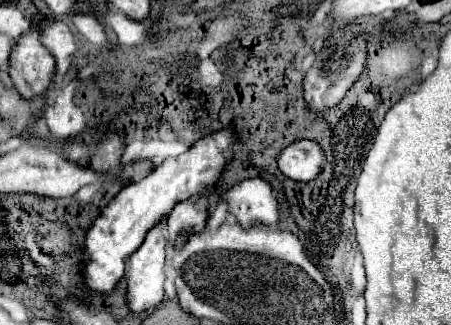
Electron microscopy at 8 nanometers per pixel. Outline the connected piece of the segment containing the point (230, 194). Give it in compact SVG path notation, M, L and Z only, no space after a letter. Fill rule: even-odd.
M260 177L234 185L226 191L224 201L230 205L230 213L242 227L248 227L250 221L260 221L272 227L280 223L280 203L274 189Z

